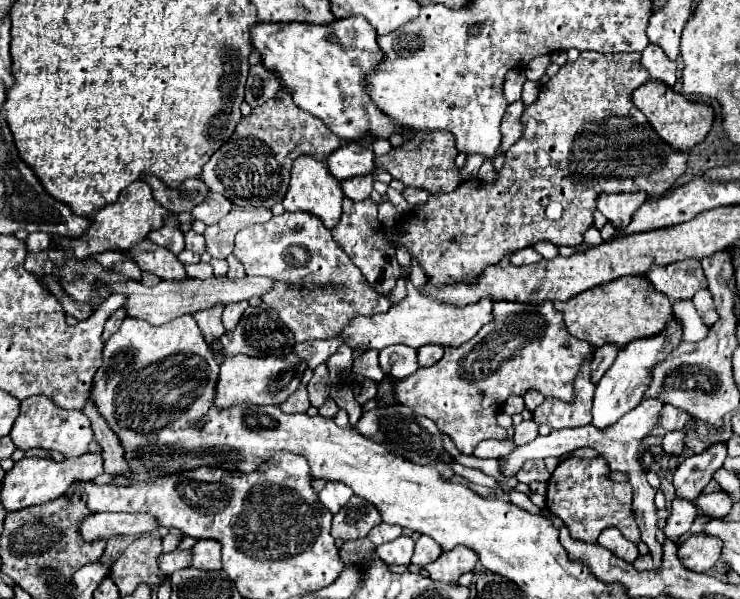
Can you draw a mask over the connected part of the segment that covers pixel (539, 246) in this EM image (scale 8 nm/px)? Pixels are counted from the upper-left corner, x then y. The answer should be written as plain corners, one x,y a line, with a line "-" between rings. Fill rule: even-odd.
540,241
533,245
533,248
545,259
552,259
559,254
558,247
547,241

